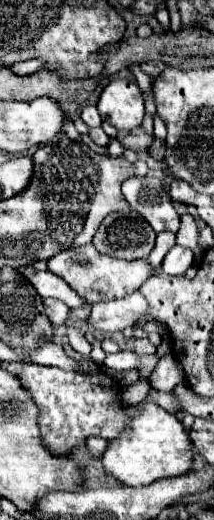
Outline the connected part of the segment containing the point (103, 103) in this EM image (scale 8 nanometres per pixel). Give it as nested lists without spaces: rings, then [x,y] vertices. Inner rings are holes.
[[[113,79],[101,93],[97,103],[103,121],[119,131],[131,131],[141,125],[145,107],[139,87],[127,79]]]

